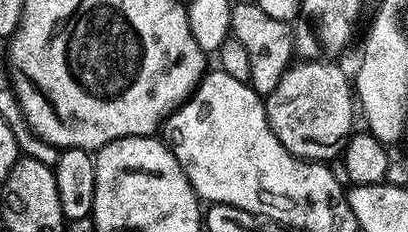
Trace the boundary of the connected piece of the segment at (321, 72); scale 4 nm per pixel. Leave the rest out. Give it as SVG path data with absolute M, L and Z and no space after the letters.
M304 61L291 66L289 71L280 77L280 85L265 96L266 119L270 122L272 133L299 159L307 161L330 161L330 158L341 152L345 142L355 130L354 111L356 115L356 99L352 94L352 83L348 76L339 69L337 62L322 63L323 61Z

